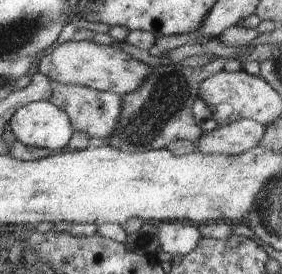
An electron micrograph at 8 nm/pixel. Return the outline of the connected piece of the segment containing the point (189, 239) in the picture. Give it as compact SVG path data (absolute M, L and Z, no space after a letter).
M159 222L155 227L159 232L160 248L173 256L190 252L202 238L199 228L191 222Z

